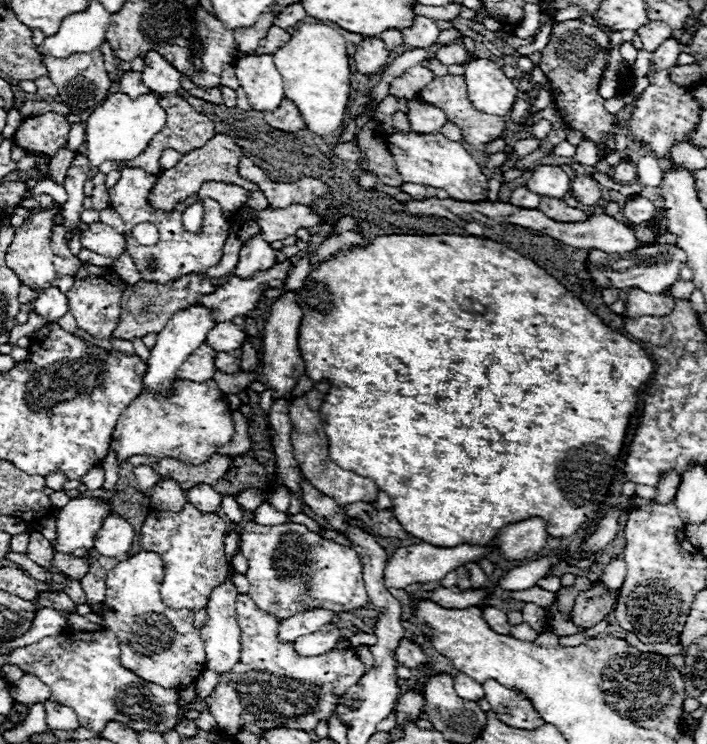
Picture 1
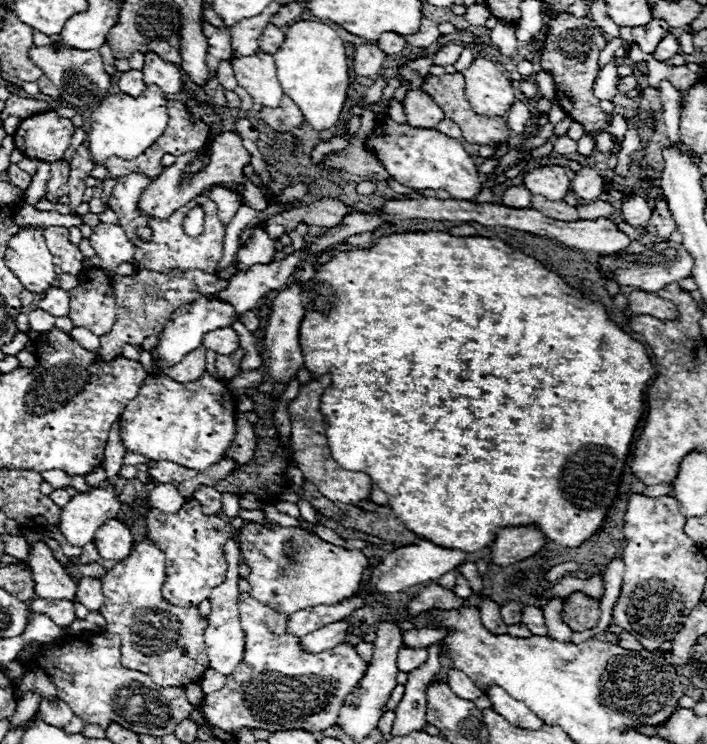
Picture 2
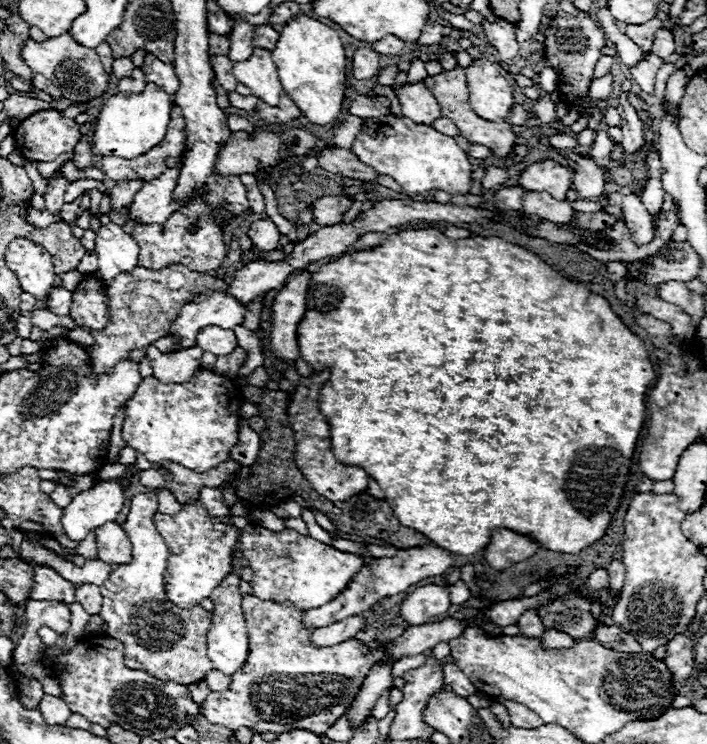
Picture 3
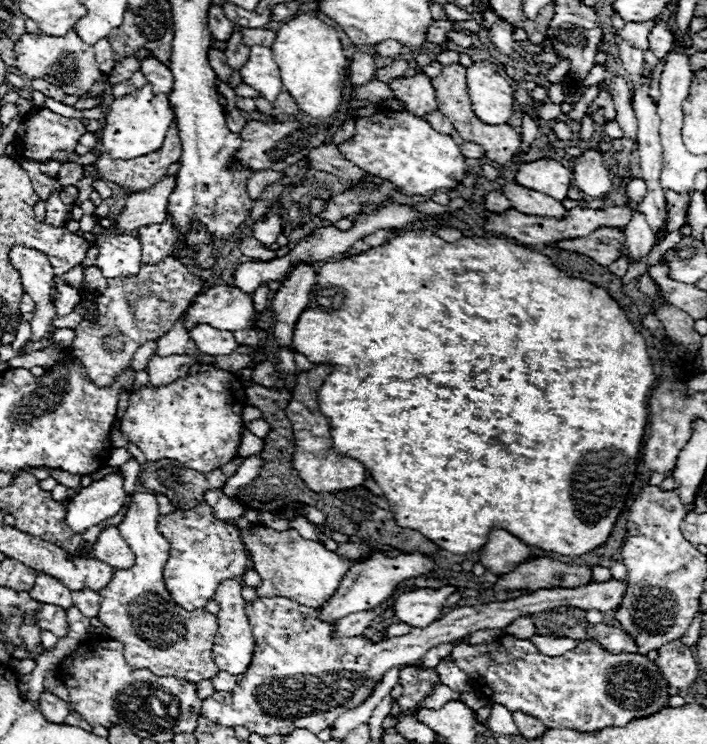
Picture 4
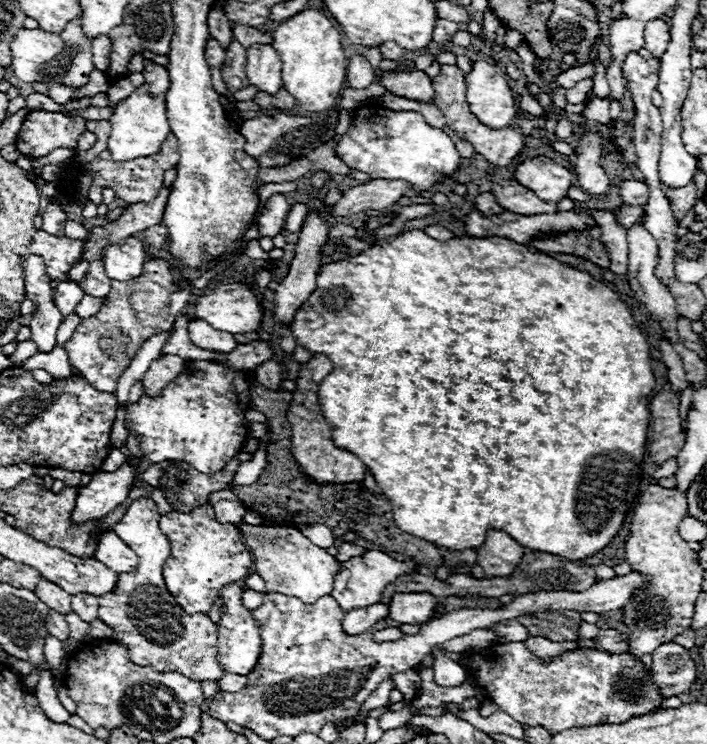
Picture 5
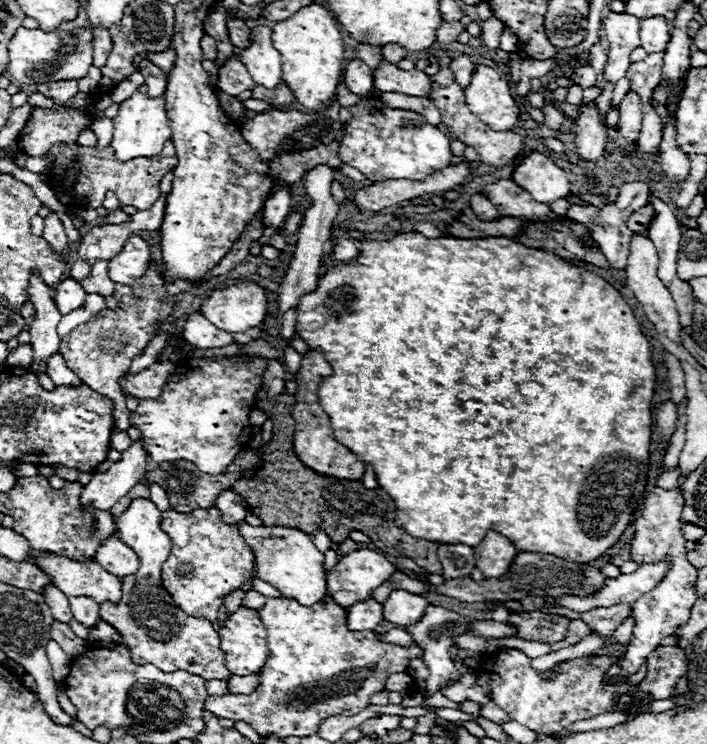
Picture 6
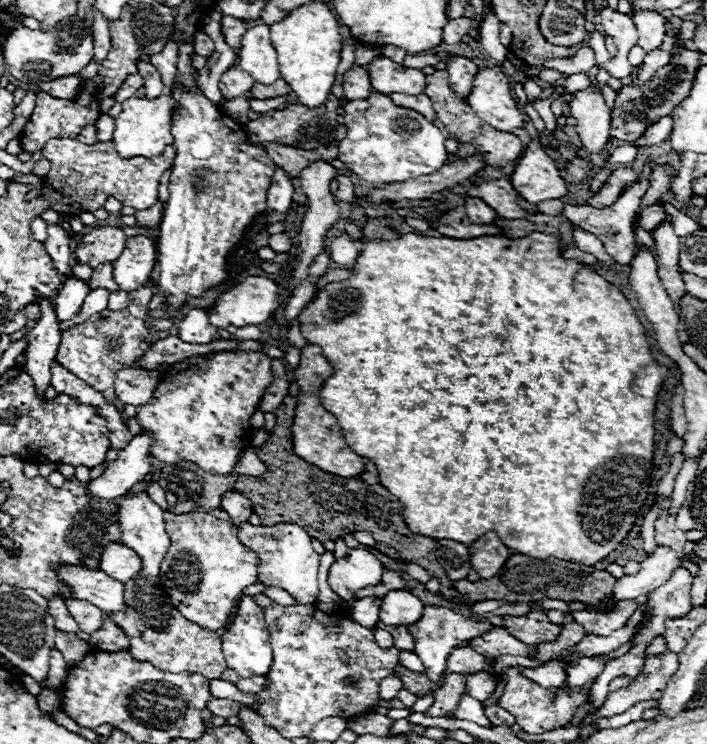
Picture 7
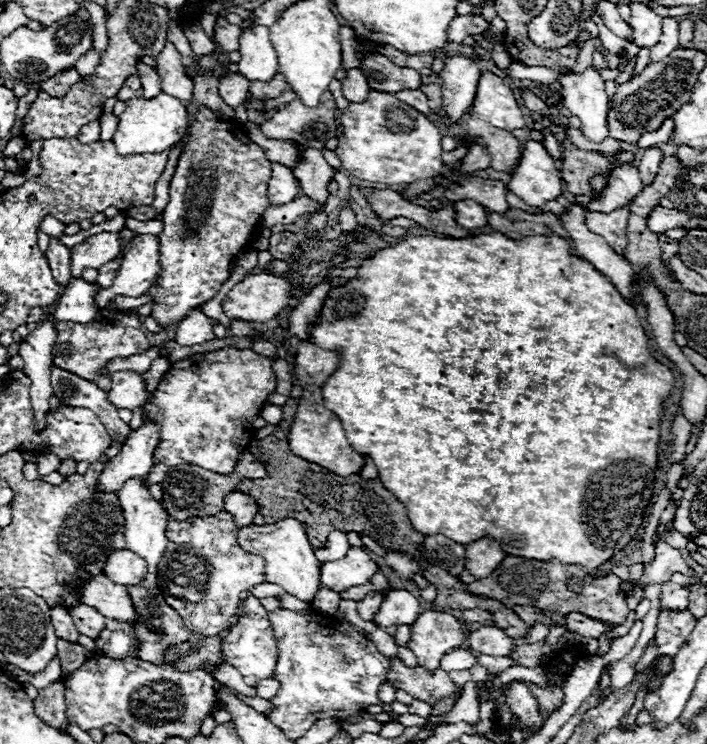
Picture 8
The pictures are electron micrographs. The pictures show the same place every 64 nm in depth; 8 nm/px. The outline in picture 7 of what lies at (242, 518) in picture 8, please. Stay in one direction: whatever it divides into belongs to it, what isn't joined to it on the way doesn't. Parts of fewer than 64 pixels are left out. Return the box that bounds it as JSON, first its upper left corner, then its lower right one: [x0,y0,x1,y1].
[222,492,252,526]

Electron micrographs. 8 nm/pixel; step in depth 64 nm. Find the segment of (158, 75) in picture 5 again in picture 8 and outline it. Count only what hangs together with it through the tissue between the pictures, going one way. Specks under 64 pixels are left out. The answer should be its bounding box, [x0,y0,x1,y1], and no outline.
[136,62,162,98]

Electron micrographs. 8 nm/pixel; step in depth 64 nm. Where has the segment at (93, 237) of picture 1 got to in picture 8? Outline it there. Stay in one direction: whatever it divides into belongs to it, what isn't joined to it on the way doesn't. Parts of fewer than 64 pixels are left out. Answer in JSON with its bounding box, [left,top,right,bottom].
[96,234,160,308]

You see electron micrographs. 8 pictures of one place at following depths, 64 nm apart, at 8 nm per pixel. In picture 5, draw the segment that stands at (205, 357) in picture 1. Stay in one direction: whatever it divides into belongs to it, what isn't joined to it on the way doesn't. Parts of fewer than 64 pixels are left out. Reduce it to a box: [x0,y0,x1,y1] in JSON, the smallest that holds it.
[142,354,186,396]

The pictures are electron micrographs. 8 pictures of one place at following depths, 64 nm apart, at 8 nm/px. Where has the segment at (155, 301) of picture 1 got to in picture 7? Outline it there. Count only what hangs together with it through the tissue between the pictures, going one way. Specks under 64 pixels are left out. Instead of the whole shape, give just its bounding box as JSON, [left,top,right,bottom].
[56,280,154,424]

